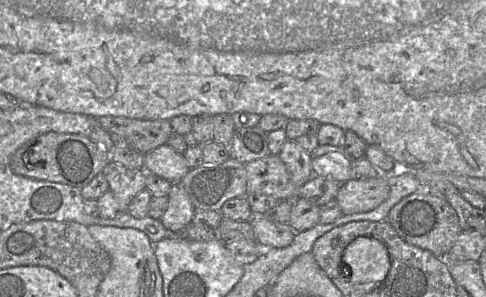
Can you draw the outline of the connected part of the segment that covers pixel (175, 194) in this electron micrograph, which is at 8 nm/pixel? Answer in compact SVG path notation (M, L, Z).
M180 182L172 183L167 208L160 221L168 233L181 231L192 222L195 208Z

